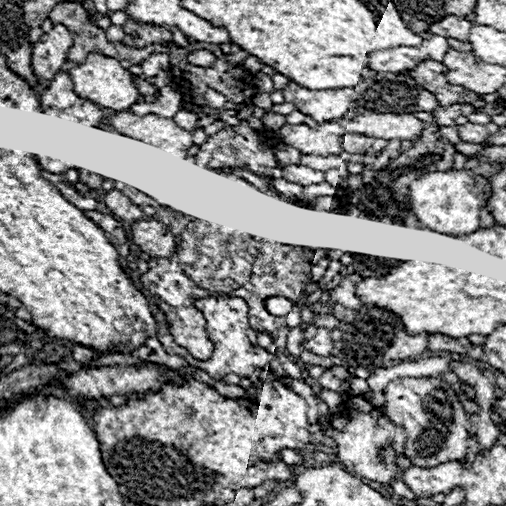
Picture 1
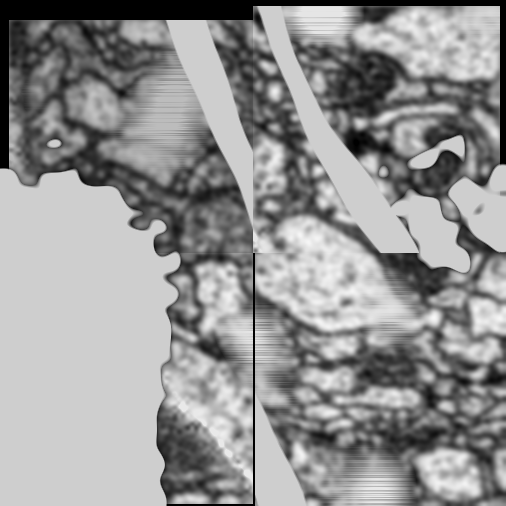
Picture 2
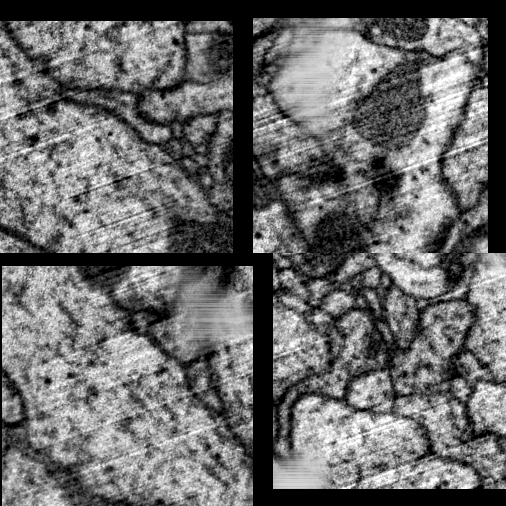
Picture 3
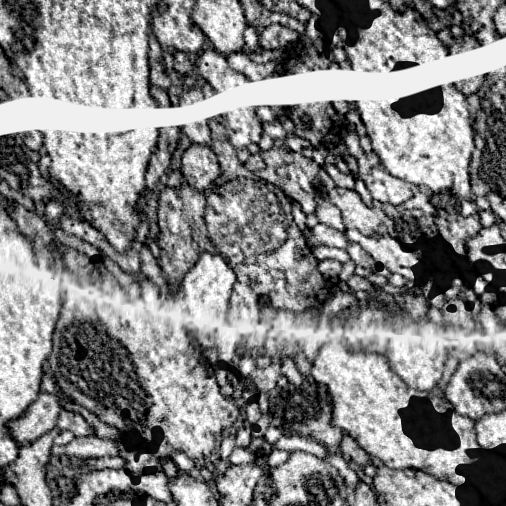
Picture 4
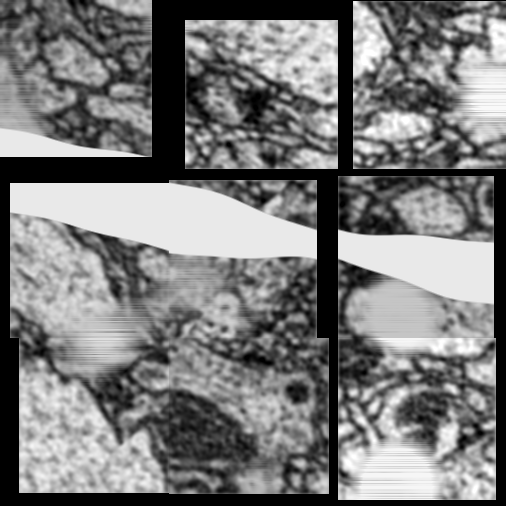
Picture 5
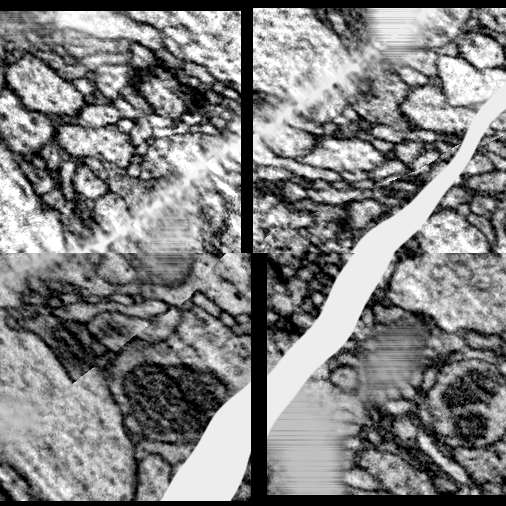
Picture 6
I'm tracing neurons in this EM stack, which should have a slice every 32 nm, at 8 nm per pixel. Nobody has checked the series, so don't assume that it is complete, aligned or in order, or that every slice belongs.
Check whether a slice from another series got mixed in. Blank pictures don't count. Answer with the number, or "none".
3

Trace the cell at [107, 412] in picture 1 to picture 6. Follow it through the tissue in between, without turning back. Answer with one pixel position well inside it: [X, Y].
[207, 388]

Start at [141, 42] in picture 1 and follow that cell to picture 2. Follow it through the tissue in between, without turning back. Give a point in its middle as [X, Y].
[126, 57]

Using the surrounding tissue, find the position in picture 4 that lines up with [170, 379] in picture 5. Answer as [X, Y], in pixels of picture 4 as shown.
[125, 323]

